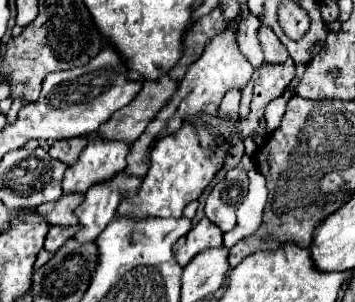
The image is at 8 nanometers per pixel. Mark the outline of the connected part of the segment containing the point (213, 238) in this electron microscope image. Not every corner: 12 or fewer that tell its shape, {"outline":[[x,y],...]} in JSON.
{"outline":[[202,218],[178,248],[186,266],[198,252],[222,246],[222,230]]}

